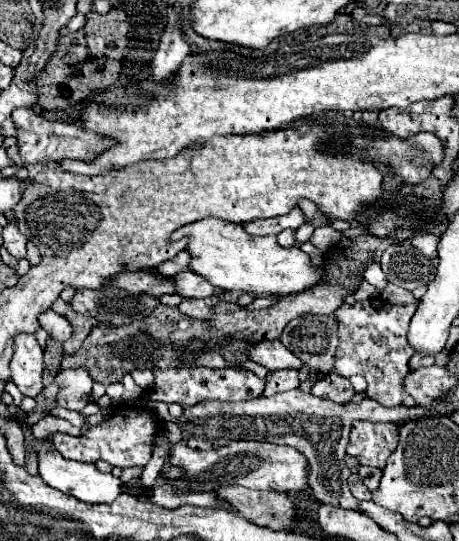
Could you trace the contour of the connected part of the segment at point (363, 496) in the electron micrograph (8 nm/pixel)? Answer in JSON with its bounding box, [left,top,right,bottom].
[348,475,372,501]

